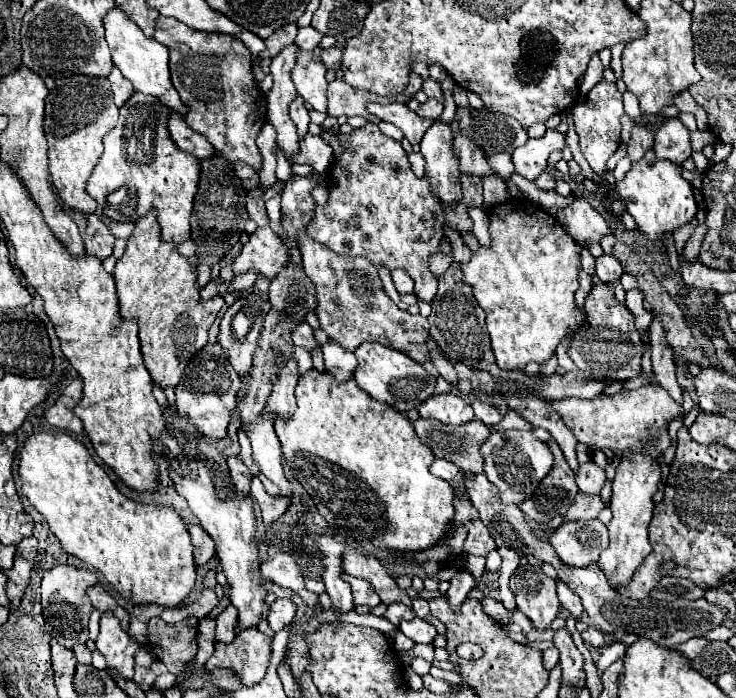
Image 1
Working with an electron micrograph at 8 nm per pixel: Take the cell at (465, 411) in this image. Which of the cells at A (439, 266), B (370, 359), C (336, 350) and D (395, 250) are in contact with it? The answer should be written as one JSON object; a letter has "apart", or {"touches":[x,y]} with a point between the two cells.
{"A":"apart","B":{"touches":[424,399]},"C":"apart","D":"apart"}

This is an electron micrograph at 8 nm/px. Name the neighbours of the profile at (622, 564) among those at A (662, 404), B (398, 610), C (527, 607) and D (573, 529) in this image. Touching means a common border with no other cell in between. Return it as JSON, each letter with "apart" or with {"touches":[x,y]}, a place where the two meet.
{"A":{"touches":[641,451]},"B":"apart","C":"apart","D":{"touches":[607,545]}}

